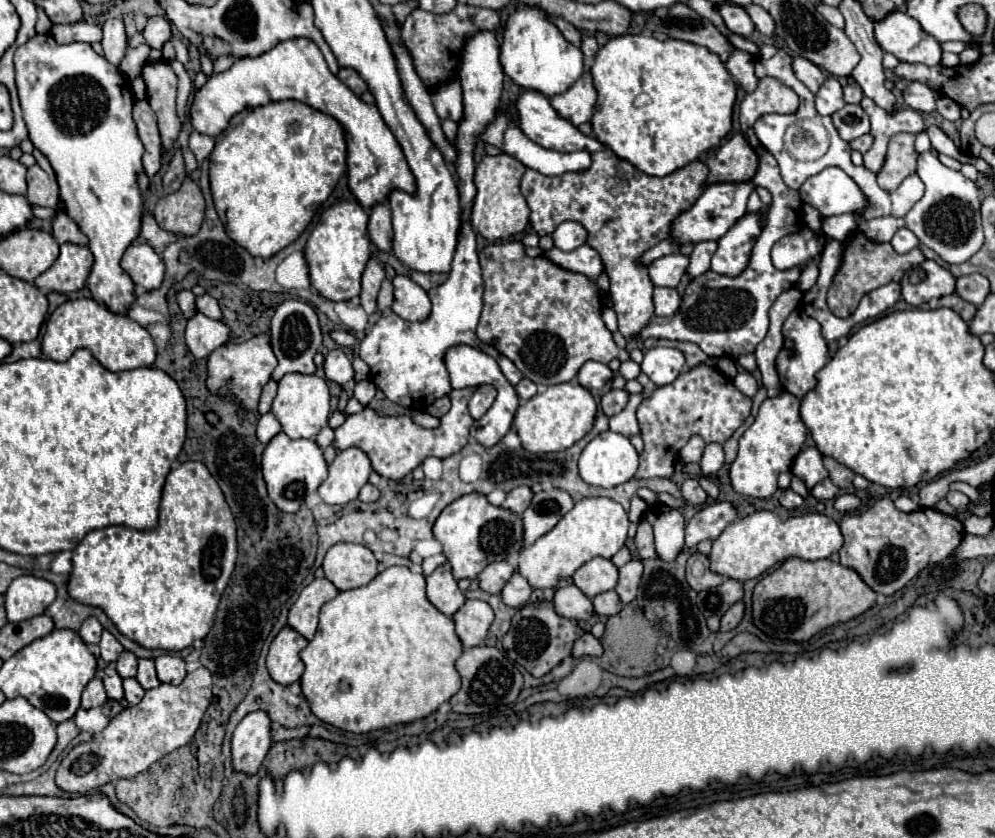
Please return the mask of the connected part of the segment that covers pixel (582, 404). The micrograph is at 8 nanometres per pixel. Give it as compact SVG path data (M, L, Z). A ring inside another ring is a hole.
M565 382L549 386L545 392L533 396L533 400L521 404L519 410L515 412L513 428L519 434L525 450L533 454L561 452L579 442L593 428L595 414L597 402L591 396L591 392L577 382Z

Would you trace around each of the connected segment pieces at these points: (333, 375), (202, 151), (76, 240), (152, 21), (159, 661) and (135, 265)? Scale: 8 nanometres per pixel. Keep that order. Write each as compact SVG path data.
M333 350L325 356L325 376L337 384L345 384L353 378L351 360L345 356L343 350Z
M195 130L191 132L191 136L189 136L189 150L195 154L199 164L211 154L213 146L215 146L215 140L211 136L203 136L203 134L195 132Z
M59 210L53 220L53 236L59 244L71 242L71 244L87 246L87 236L77 228L77 224L73 224L73 220L67 218L67 214L63 210Z
M153 16L147 20L147 26L143 30L143 36L151 48L161 48L169 36L171 36L171 24L163 16Z
M163 654L163 656L155 658L155 668L157 668L159 680L169 682L169 684L181 684L187 674L185 660L177 658L173 654Z
M131 244L121 258L121 268L145 290L155 290L163 282L165 264L149 244Z

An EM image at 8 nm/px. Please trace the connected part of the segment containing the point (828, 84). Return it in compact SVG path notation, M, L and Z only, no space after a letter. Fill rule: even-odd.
M827 78L815 96L815 104L821 116L831 116L837 110L841 110L845 106L841 84L835 78Z

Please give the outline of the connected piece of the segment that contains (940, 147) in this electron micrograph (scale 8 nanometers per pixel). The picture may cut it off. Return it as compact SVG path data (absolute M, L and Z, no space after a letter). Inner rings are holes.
M929 126L927 130L925 130L927 134L929 134L929 140L931 140L931 146L937 150L937 152L941 152L941 154L947 154L951 158L955 158L955 160L959 160L960 163L975 163L977 160L976 157L966 155L961 152L955 144L953 144L953 140L939 128L939 126Z

